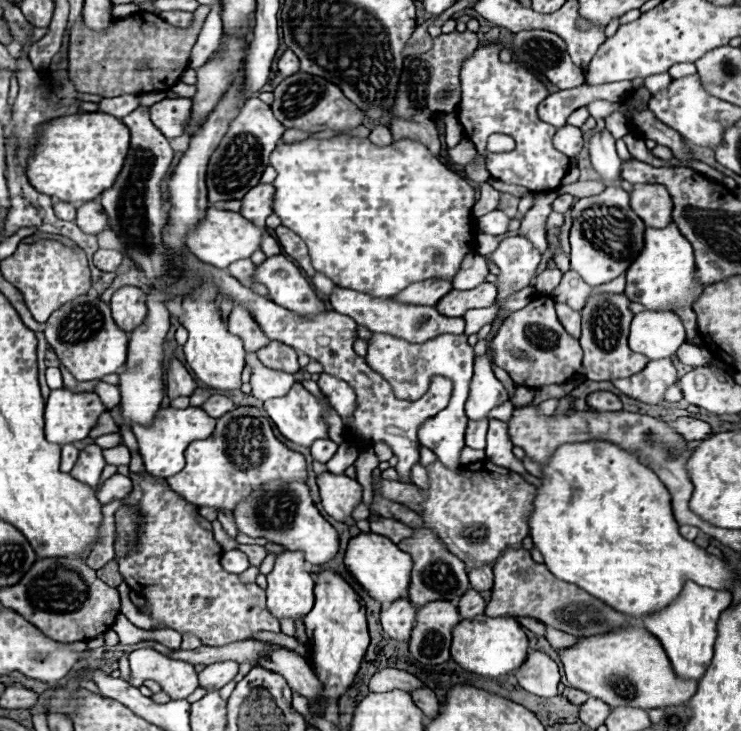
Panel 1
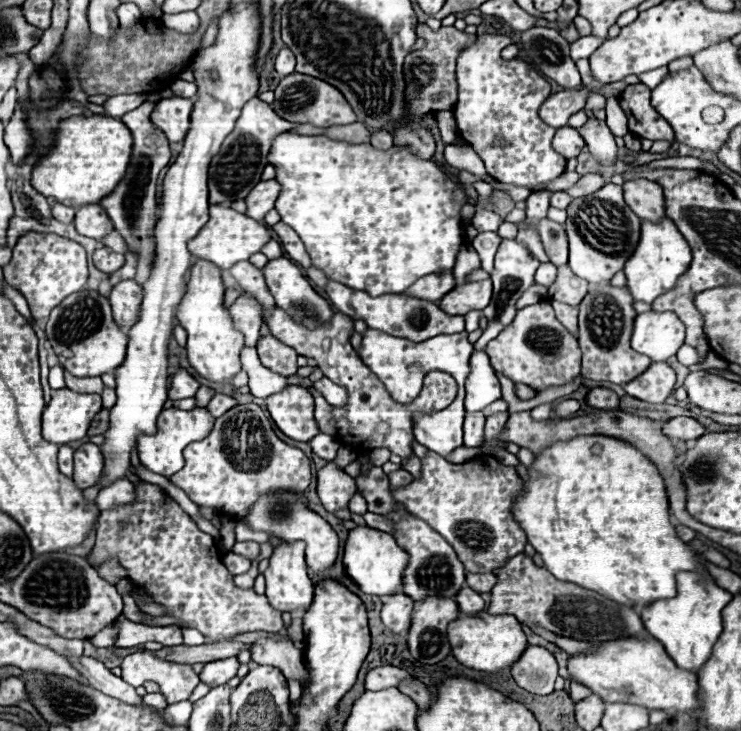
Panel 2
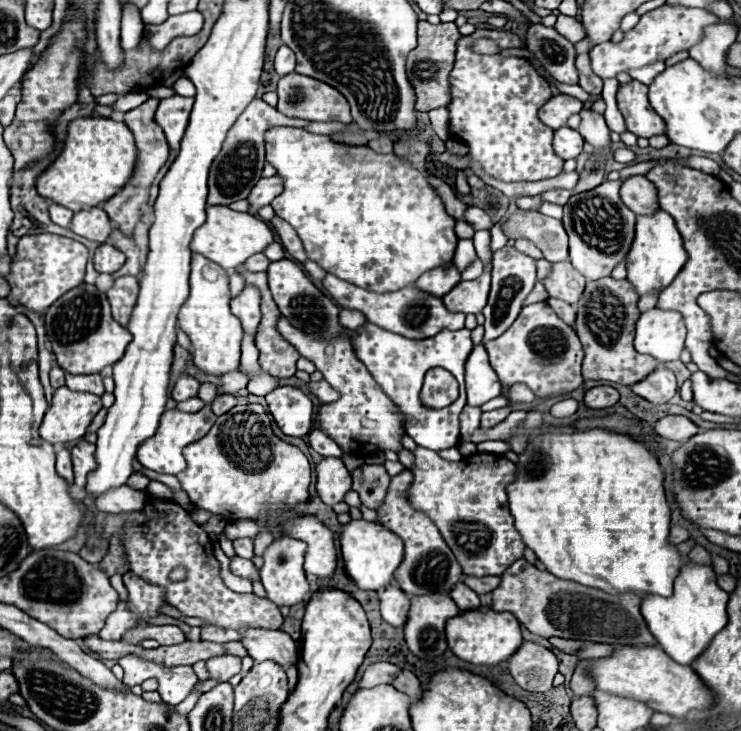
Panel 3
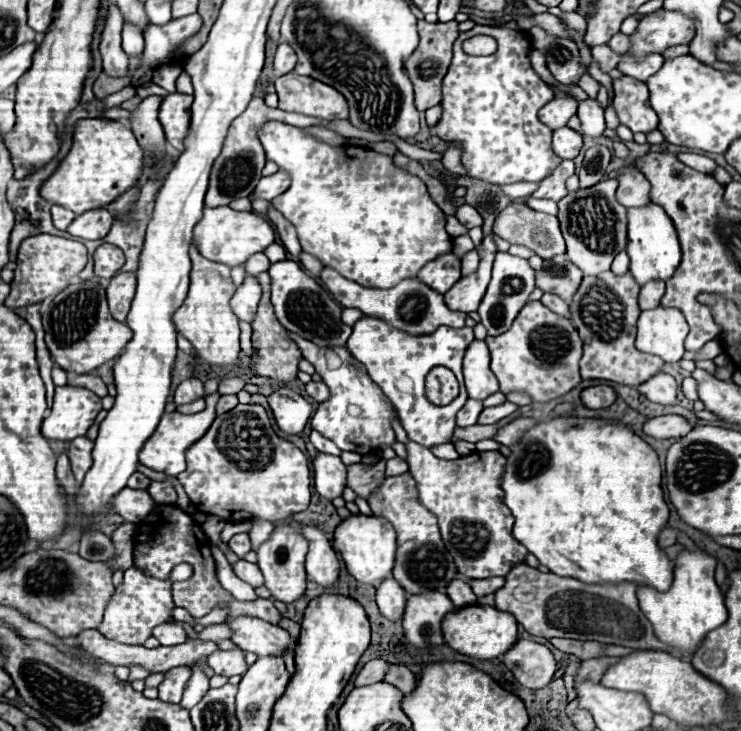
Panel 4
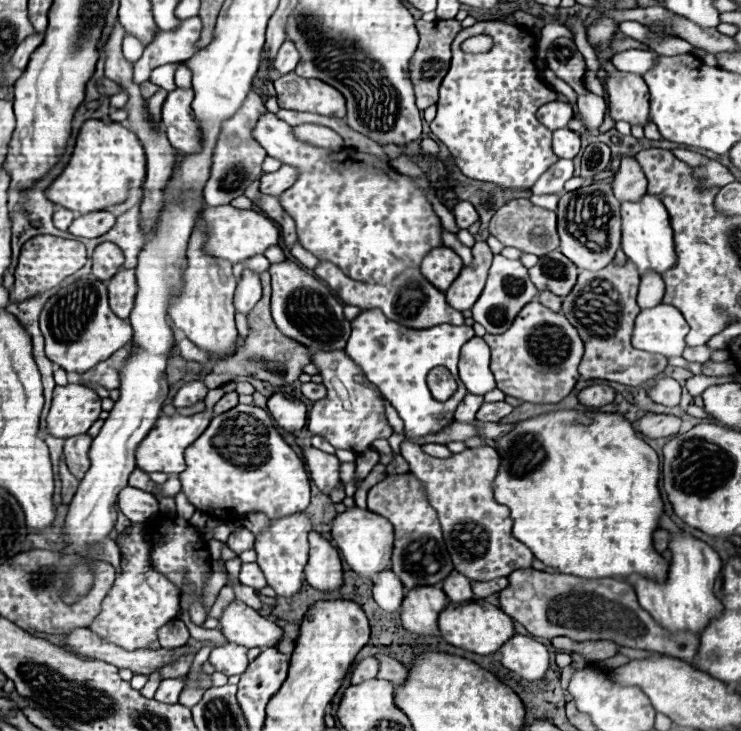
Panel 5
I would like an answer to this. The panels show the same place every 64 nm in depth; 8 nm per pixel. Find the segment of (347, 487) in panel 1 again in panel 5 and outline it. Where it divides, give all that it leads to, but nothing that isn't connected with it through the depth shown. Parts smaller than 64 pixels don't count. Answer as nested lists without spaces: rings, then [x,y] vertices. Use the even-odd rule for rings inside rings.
[[[302,448],[302,460],[306,462],[312,482],[322,490],[322,494],[328,494],[340,482],[338,478],[340,460],[336,456],[316,448]]]

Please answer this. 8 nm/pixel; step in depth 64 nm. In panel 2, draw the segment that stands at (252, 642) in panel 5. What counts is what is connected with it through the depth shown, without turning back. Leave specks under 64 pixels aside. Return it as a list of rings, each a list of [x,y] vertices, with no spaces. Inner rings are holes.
[[[258,638],[252,642],[252,660],[256,664],[270,664],[284,672],[286,678],[296,678],[300,684],[308,680],[302,662],[302,650],[286,638]]]

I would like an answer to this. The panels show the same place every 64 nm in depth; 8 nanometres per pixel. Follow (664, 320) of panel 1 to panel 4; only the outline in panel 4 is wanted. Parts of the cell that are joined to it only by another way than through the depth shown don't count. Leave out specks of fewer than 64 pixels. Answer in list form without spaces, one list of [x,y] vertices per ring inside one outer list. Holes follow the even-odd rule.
[[[658,306],[640,314],[636,348],[660,356],[664,362],[678,362],[684,354],[686,334],[688,324],[680,310]]]

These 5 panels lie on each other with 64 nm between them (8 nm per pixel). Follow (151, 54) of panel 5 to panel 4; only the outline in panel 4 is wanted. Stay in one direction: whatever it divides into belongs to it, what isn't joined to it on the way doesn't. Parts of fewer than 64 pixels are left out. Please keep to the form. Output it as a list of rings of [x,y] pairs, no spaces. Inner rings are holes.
[[[190,14],[186,18],[174,18],[166,26],[150,26],[144,32],[146,38],[146,48],[142,52],[140,64],[134,72],[132,86],[140,86],[144,82],[150,82],[152,72],[156,66],[168,64],[176,60],[176,52],[186,42],[192,38],[202,26],[202,18],[198,14]]]

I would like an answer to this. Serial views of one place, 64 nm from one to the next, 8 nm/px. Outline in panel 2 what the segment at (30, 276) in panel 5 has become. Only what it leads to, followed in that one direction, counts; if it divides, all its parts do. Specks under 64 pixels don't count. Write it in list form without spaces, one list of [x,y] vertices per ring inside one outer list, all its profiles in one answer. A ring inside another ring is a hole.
[[[24,234],[12,250],[10,264],[4,266],[4,280],[18,290],[36,320],[46,318],[54,306],[58,306],[68,294],[86,290],[88,266],[86,250],[74,240],[60,238],[56,234]]]

